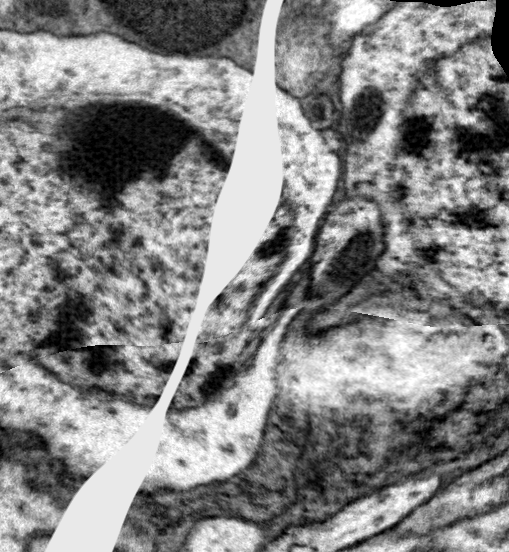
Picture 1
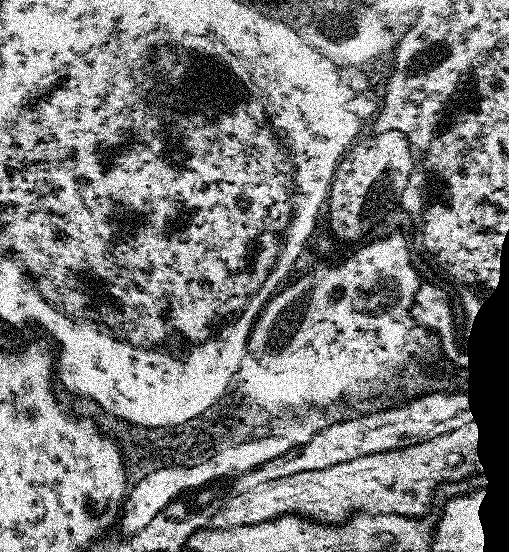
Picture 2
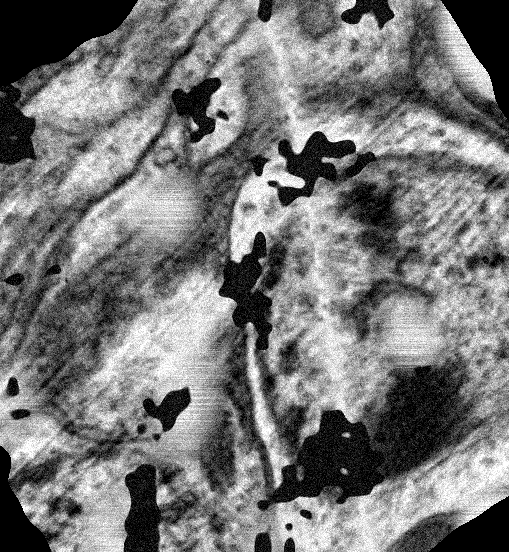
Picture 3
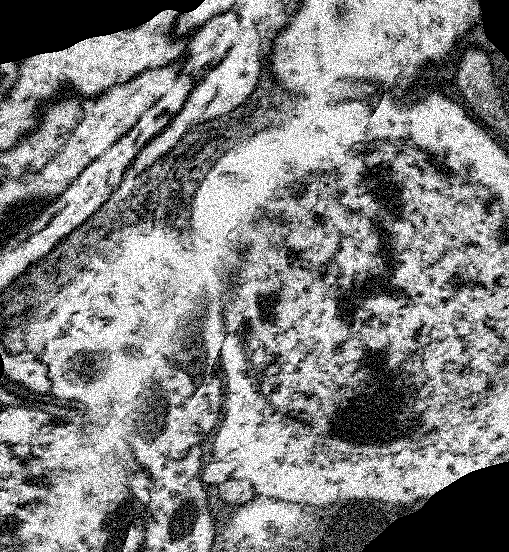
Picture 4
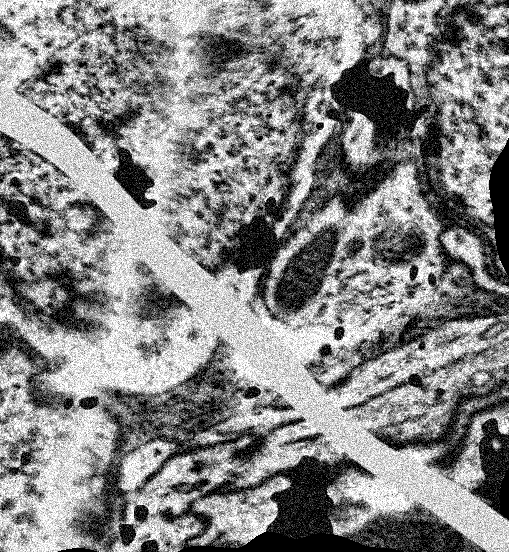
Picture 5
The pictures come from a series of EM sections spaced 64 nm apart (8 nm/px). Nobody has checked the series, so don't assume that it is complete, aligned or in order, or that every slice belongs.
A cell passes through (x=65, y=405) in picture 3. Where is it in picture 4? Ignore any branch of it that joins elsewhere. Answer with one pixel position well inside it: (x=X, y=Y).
(x=23, y=369)

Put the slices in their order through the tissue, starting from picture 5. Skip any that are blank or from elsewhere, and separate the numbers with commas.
5, 2, 4, 3, 1

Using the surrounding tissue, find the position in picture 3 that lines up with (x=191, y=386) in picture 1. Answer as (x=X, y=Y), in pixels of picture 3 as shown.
(x=292, y=248)

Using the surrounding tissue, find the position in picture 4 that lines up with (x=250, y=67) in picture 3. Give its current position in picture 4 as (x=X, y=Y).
(x=275, y=33)

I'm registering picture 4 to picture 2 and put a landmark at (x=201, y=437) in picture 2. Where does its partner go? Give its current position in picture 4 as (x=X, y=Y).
(x=193, y=157)

